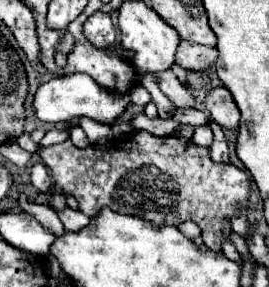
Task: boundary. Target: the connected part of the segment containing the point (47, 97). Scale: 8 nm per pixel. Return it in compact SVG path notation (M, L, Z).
M86 73L54 77L48 83L40 85L40 89L34 95L34 113L40 121L46 121L46 123L64 123L64 121L70 121L72 117L90 117L98 123L114 125L128 105L130 105L130 95L118 95L118 93L114 95L114 91L100 87Z

